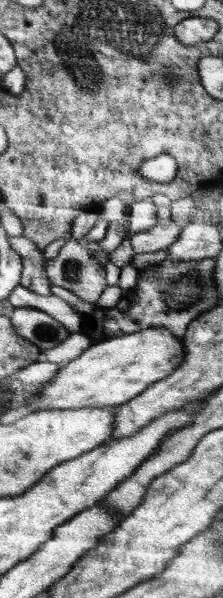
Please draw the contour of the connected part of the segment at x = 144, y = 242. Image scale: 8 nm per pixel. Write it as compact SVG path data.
M167 222L165 225L155 223L149 230L141 232L135 231L133 234L125 233L133 246L135 254L143 252L157 252L165 250L170 244L175 242L183 226L177 226L173 222Z

